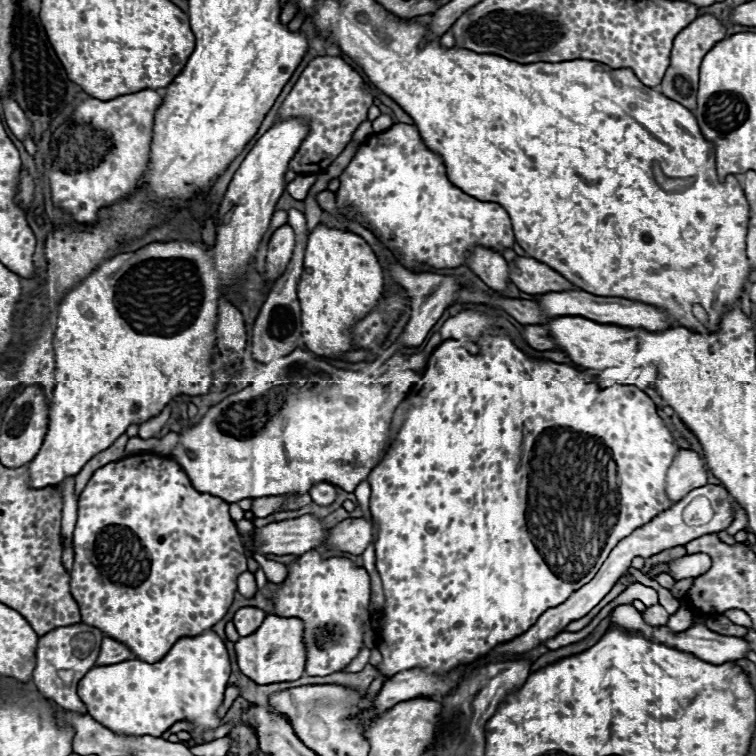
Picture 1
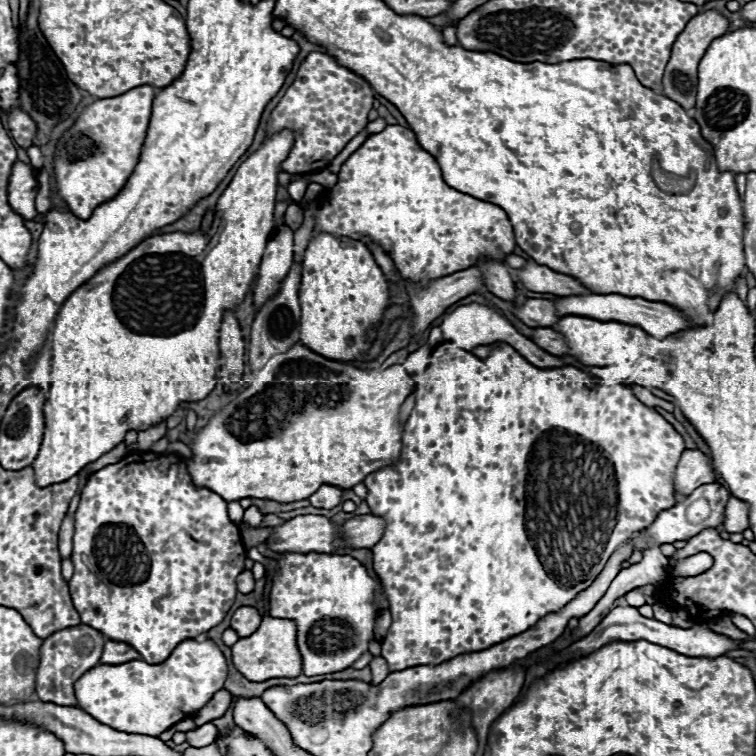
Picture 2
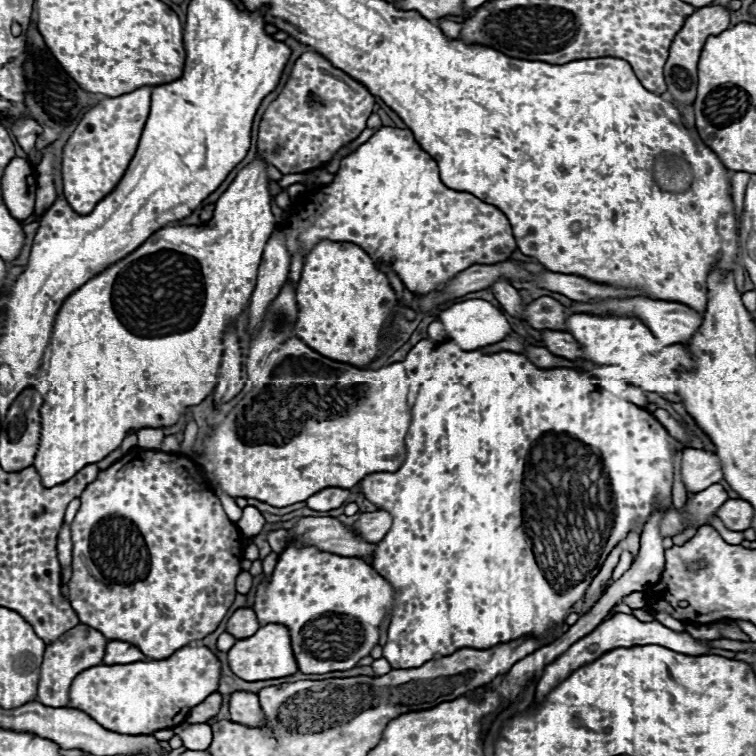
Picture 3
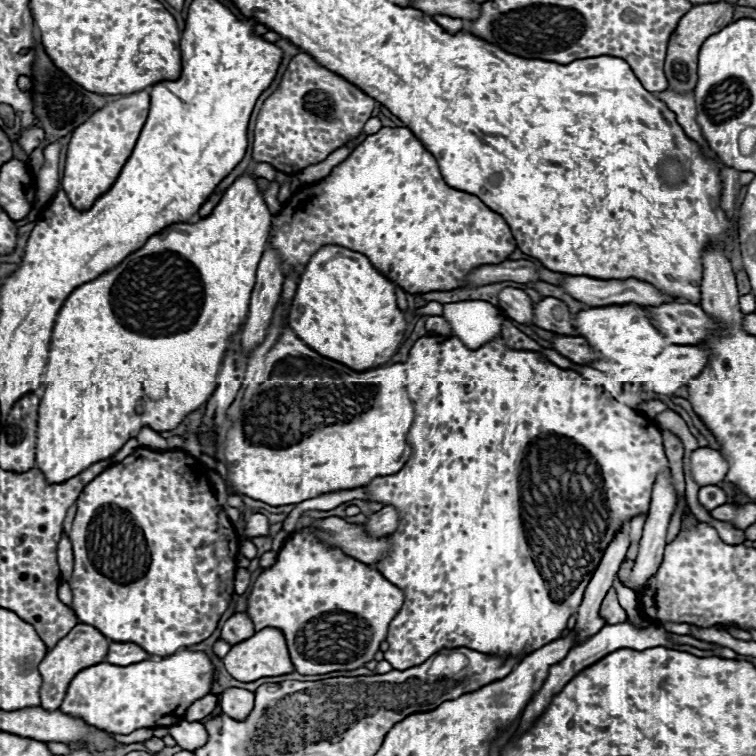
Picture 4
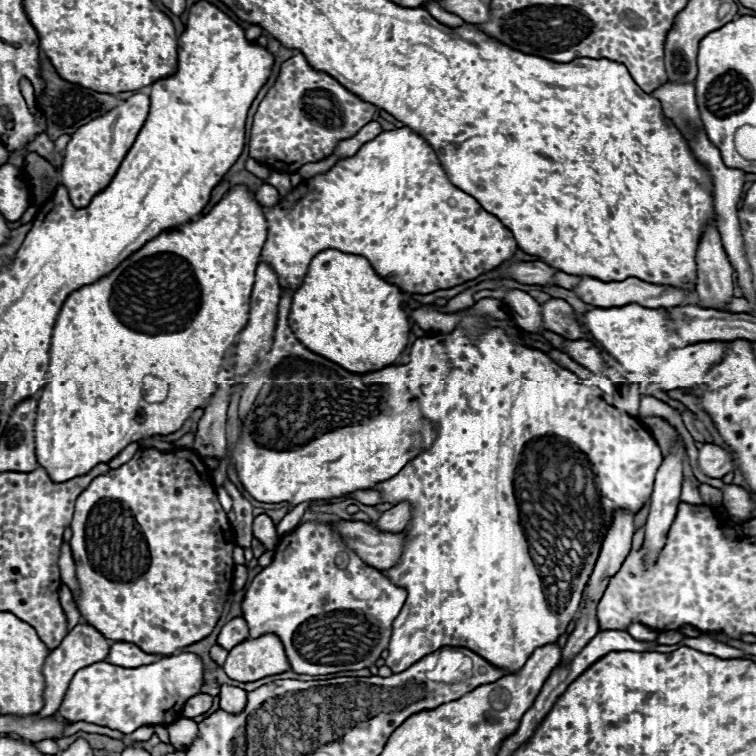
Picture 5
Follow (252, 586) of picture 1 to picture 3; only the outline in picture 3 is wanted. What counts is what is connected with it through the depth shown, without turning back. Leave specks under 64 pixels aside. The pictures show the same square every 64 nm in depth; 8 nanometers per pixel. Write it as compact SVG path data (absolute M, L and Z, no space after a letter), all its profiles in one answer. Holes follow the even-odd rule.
M242 570L236 578L236 590L240 594L248 594L250 588L252 588L252 574L246 572L246 570Z

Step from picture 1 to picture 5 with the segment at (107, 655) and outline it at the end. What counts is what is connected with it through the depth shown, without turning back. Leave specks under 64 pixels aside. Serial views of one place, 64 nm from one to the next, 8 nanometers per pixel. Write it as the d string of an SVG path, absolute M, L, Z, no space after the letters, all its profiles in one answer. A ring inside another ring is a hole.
M116 642L110 646L110 654L108 654L108 662L110 664L116 664L116 666L122 666L122 668L136 668L136 666L142 666L142 664L150 664L150 662L156 662L160 656L156 654L146 654L142 652L136 644L130 644L130 642Z

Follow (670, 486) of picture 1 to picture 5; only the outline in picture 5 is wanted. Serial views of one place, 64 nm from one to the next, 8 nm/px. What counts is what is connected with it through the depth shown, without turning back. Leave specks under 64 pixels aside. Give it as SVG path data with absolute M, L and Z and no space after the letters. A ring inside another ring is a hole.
M704 444L698 450L698 468L706 478L724 478L732 466L732 458L720 446Z

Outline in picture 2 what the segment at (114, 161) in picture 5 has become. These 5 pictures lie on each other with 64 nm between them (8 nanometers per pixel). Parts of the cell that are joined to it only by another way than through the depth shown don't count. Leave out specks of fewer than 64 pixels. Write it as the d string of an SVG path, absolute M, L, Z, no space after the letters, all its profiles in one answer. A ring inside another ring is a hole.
M140 86L114 98L96 100L82 110L76 124L56 142L56 190L76 218L88 220L96 206L118 196L126 186L142 154L154 96L152 86Z

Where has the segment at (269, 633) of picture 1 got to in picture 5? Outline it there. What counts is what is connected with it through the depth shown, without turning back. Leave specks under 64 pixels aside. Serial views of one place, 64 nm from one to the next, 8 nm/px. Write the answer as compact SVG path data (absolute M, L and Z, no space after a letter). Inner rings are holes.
M264 634L264 636L258 636L256 640L248 638L242 644L234 646L228 652L228 658L226 658L226 662L224 662L222 668L224 668L224 672L232 680L238 680L238 682L254 682L254 680L260 680L264 676L274 676L274 674L288 672L290 670L290 664L288 664L288 658L286 658L286 652L284 652L284 646L280 642L280 638L276 634Z

